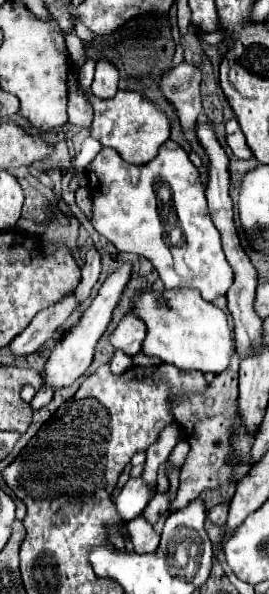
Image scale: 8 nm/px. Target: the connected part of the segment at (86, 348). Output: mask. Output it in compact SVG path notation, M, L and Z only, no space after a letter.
M125 263L121 265L117 271L113 271L105 283L101 285L99 289L99 295L93 299L93 303L89 305L89 309L83 313L83 317L79 319L79 323L63 337L63 341L59 343L59 347L55 347L51 351L51 357L45 365L45 371L43 371L43 377L45 377L45 383L53 389L61 389L61 387L67 387L71 385L75 379L79 379L87 367L91 365L93 361L93 355L95 355L95 347L99 343L99 339L103 337L103 333L107 331L109 323L111 323L111 317L113 317L113 311L115 307L119 305L121 301L121 295L123 295L123 289L127 287L129 279L131 279L131 271L133 271L133 265L131 263Z

